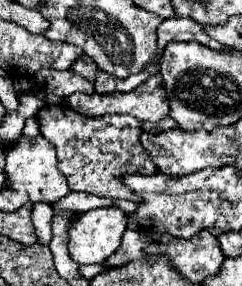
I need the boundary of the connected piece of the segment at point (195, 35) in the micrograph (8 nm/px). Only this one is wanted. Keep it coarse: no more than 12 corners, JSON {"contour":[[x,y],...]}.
{"contour":[[192,17],[164,19],[158,45],[186,39],[210,49],[224,49]]}

